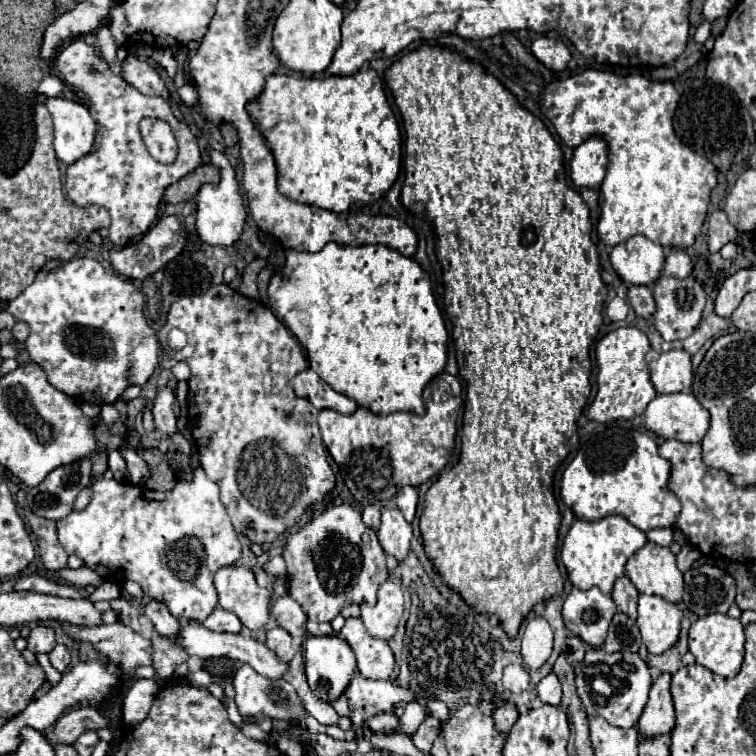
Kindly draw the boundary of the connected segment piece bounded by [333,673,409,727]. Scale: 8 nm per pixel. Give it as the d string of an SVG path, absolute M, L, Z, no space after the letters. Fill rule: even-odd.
M355 673L345 693L333 703L333 709L359 727L369 717L391 709L399 701L409 701L403 687L393 681L371 681Z

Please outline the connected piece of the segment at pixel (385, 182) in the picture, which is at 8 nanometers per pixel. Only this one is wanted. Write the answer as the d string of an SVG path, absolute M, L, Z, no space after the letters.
M373 69L359 71L351 77L315 79L303 74L272 74L267 77L263 93L249 101L247 111L259 127L277 165L279 191L297 201L317 205L335 213L351 211L375 203L395 183L401 169L401 133L387 105L381 79Z

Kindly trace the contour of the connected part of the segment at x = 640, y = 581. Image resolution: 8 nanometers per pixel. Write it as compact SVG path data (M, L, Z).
M647 541L629 557L625 569L639 593L659 595L669 603L681 601L683 573L677 569L675 555L667 547Z

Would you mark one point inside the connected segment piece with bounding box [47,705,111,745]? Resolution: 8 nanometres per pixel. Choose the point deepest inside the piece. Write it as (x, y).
(71, 725)

